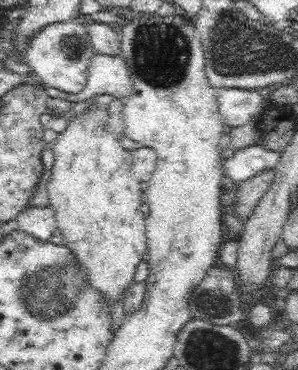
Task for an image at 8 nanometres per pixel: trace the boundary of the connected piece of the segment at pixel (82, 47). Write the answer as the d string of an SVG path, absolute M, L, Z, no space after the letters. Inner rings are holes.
M61 21L44 24L23 42L20 59L50 87L50 91L67 96L79 93L87 83L87 70L95 53L89 28L76 21Z

